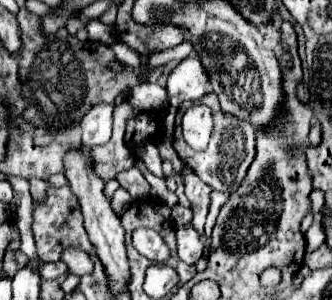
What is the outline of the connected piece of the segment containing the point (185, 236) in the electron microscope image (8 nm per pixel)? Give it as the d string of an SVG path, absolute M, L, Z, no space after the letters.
M192 222L184 224L184 226L178 226L176 228L176 238L178 238L178 256L186 264L196 264L202 256L204 244L200 242L200 234L192 226Z

